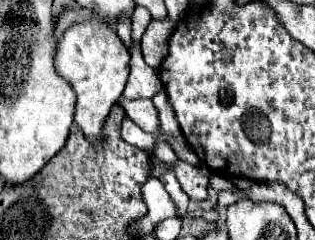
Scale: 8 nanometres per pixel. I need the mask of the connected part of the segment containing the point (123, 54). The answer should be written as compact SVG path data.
M89 19L83 23L73 23L63 39L57 43L55 53L55 71L69 81L73 91L77 93L75 105L75 125L83 131L87 141L97 147L105 143L103 127L111 107L121 97L127 75L129 75L129 51L117 37L113 29L109 29L99 19Z

